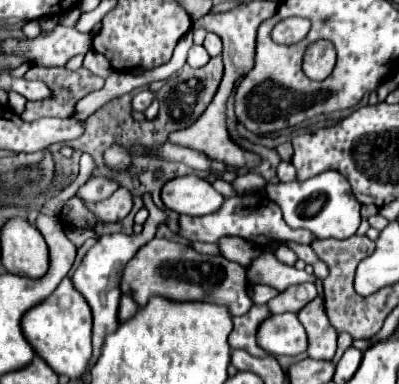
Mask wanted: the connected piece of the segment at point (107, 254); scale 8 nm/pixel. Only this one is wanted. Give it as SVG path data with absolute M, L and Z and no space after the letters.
M145 194L142 197L144 205L149 211L149 216L143 225L143 230L139 234L103 234L99 236L99 240L95 242L95 246L85 254L83 262L79 264L79 268L73 274L73 286L79 294L83 294L83 298L87 300L87 304L93 310L93 360L91 366L97 362L97 356L101 354L101 346L105 342L105 336L115 332L115 328L119 326L119 298L121 298L121 274L125 264L135 256L135 252L154 238L158 226L164 223L167 219L166 213L157 208L152 201L150 194Z

